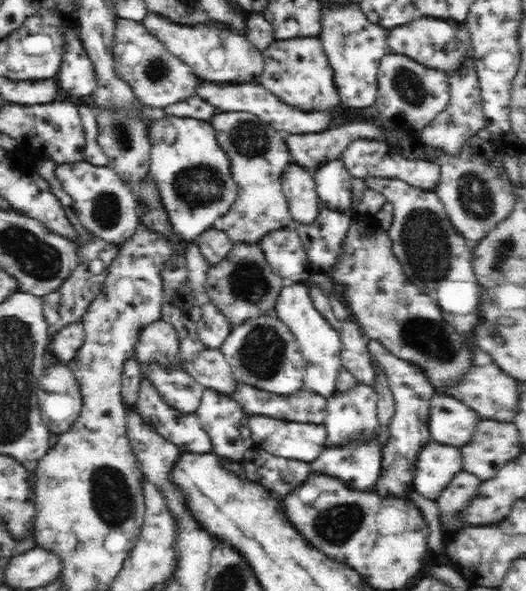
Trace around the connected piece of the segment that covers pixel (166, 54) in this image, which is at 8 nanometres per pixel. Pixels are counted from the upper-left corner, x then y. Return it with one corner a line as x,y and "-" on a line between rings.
119,19
114,52
119,75
122,75
125,82
130,83
145,105
163,108
198,95
199,86
203,81
195,75
194,69
191,69
181,57
171,53
142,22

